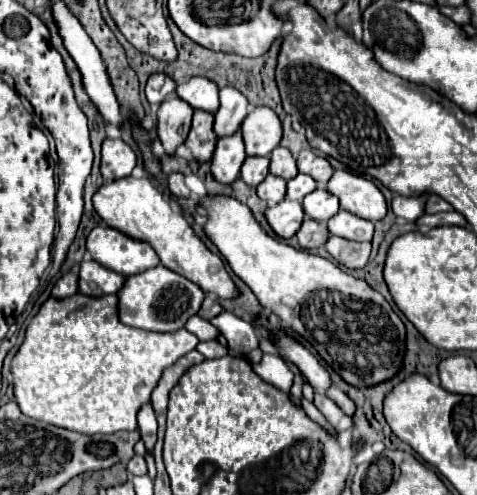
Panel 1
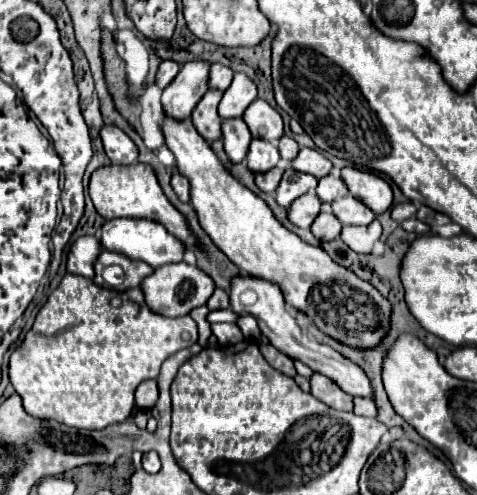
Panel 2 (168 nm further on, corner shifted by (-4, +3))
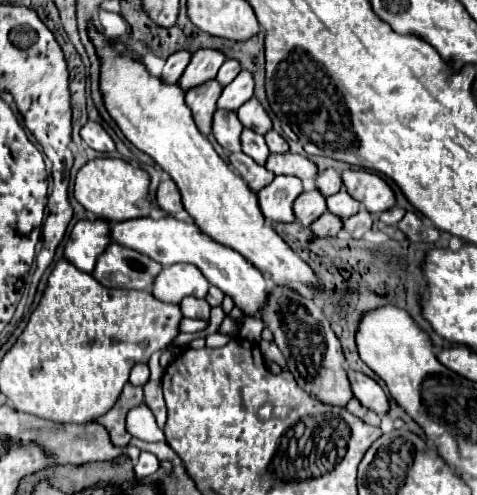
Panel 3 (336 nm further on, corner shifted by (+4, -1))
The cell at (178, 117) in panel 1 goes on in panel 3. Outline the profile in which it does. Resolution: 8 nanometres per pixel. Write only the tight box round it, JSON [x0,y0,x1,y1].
[178,48,226,90]

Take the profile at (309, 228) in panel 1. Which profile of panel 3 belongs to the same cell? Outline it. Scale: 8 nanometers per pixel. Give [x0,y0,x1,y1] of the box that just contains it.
[310,212,342,236]

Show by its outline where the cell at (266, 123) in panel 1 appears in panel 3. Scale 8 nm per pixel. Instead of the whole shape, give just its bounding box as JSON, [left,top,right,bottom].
[238,98,272,134]

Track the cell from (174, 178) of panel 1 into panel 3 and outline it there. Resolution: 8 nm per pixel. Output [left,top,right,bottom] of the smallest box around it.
[156,180,182,214]

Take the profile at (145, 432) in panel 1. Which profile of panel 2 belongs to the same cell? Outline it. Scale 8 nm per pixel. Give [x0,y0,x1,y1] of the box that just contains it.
[136,380,158,410]

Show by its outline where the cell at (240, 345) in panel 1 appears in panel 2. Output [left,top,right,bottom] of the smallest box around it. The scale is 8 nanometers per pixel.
[208,308,238,324]

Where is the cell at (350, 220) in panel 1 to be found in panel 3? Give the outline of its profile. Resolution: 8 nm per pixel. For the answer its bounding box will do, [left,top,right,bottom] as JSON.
[326,188,360,220]

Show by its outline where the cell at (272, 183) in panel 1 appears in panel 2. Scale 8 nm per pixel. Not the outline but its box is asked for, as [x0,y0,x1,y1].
[256,166,284,194]

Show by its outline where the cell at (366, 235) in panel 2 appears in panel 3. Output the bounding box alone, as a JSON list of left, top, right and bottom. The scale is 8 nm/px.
[344,206,372,240]

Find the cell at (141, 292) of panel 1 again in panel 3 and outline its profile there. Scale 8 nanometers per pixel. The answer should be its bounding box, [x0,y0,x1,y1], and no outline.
[152,264,208,304]

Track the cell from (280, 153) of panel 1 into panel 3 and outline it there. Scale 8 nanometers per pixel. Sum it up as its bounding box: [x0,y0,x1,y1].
[266,130,288,154]

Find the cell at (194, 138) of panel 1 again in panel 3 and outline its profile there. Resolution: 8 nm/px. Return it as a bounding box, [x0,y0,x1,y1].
[186,80,222,136]

